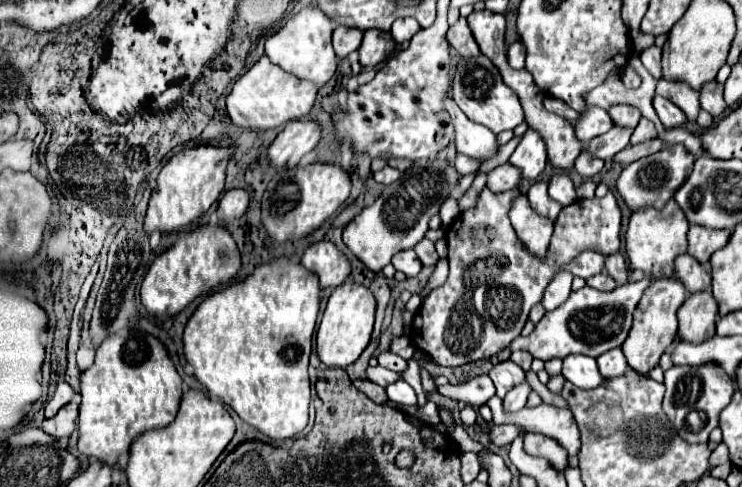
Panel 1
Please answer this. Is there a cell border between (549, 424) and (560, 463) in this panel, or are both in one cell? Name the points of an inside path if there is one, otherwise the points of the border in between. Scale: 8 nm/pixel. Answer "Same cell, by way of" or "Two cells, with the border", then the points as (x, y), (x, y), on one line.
Two cells, with the border (521, 430), (537, 432), (552, 437), (553, 439), (555, 439), (555, 441), (558, 441), (568, 451), (568, 455)

